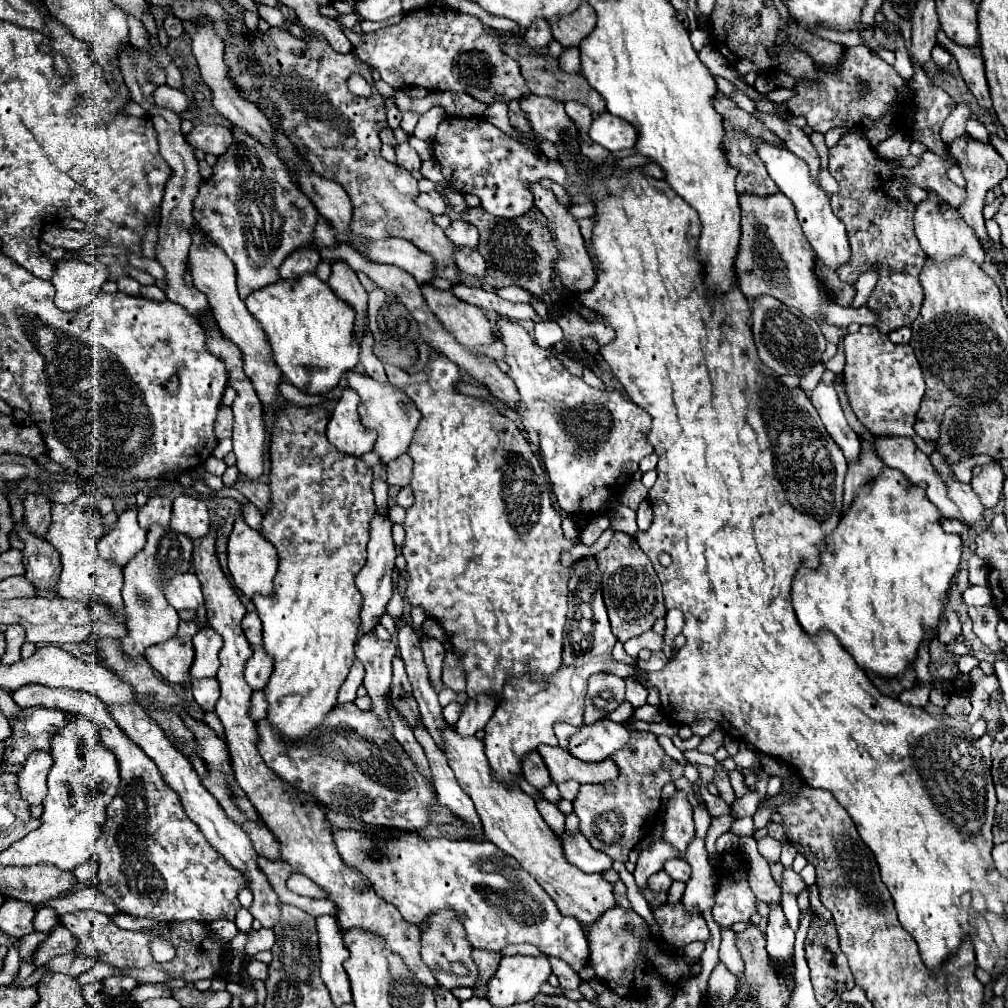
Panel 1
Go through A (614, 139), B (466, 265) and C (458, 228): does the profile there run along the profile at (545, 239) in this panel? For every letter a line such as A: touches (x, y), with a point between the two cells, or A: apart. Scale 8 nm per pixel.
A: apart
B: touches (485, 263)
C: touches (476, 230)

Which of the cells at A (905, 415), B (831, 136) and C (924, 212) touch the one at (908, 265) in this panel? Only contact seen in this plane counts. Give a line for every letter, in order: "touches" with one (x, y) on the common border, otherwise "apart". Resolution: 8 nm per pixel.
A: touches (879, 330)
B: touches (839, 139)
C: touches (915, 234)

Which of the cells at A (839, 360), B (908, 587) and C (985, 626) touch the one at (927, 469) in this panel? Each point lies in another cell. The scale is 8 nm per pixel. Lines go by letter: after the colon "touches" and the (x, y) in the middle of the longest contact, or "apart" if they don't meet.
A: apart
B: touches (918, 484)
C: apart

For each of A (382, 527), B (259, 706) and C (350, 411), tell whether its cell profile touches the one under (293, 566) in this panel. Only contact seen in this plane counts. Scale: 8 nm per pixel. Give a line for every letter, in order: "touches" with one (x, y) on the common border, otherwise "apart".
A: touches (355, 584)
B: touches (266, 703)
C: touches (333, 444)

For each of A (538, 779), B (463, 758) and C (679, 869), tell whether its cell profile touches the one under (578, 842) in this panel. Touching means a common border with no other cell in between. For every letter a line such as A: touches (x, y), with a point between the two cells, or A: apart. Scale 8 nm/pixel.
A: apart
B: touches (572, 863)
C: apart

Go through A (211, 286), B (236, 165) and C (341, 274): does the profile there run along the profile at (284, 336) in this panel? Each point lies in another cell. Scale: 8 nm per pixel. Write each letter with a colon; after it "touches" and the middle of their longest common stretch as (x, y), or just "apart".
A: touches (266, 338)
B: touches (261, 288)
C: touches (348, 306)

